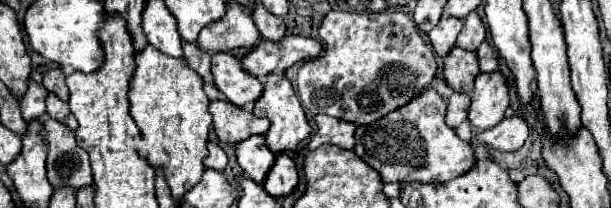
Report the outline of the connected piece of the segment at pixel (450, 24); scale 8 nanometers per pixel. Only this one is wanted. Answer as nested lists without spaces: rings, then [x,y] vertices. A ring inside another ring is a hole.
[[[450,16],[440,18],[436,28],[430,30],[430,34],[428,34],[430,44],[434,46],[438,56],[442,56],[442,58],[448,56],[448,52],[454,48],[454,42],[456,42],[456,36],[460,34],[460,30],[462,30],[462,20],[450,18]]]

